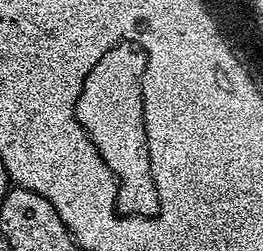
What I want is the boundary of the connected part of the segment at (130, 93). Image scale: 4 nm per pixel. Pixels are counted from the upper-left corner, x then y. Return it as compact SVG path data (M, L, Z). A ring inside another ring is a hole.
M127 42L115 44L102 54L102 58L98 58L94 70L86 74L82 94L78 94L76 103L76 117L82 130L86 130L90 142L94 142L96 153L116 175L116 211L122 216L155 216L160 210L158 190L150 174L140 85L147 61L146 53L137 45Z

